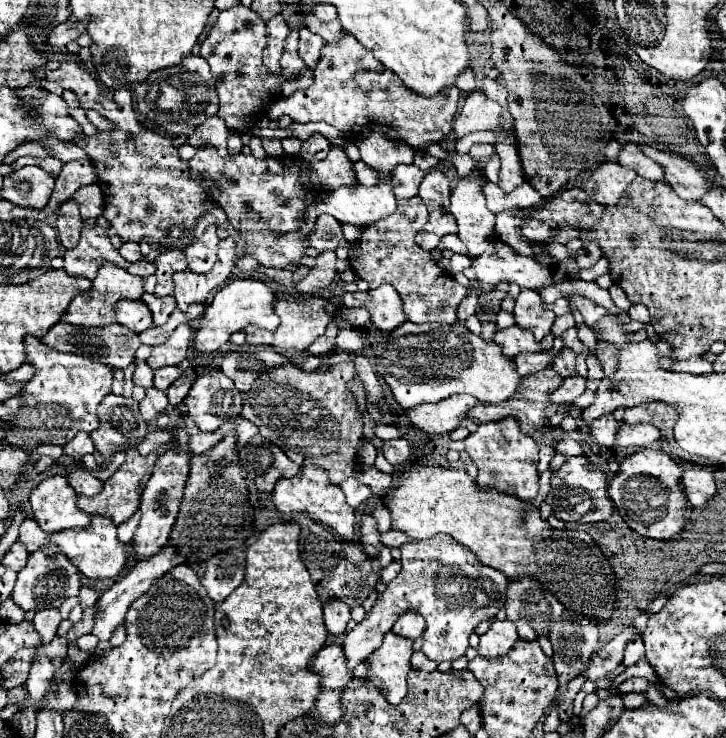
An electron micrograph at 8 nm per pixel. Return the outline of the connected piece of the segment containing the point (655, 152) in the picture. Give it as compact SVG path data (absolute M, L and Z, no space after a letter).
M638 145L638 149L664 169L664 179L678 193L678 197L686 201L700 201L700 195L708 191L706 179L694 165L690 165L688 159L666 153L654 145Z

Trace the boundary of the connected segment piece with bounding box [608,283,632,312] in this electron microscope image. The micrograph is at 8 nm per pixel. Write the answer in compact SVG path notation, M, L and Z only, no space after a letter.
M613 283L608 291L611 295L612 300L614 301L614 304L621 310L627 312L632 304L628 300L624 291L622 291L622 289L617 286L619 285Z

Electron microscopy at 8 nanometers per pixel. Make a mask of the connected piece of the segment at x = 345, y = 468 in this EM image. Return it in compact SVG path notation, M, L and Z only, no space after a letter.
M288 363L284 367L274 367L264 371L254 383L248 393L242 397L242 417L252 421L264 439L270 439L276 443L294 463L298 465L316 465L324 471L328 471L330 481L338 485L338 479L346 477L352 473L354 463L356 463L356 445L362 435L362 419L356 411L356 399L354 395L346 389L346 381L350 381L356 375L354 365L348 363L338 363L328 369L320 371L304 371L294 363Z

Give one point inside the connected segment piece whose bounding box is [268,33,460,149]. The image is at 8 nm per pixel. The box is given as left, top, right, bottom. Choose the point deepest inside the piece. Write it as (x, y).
(352, 91)

